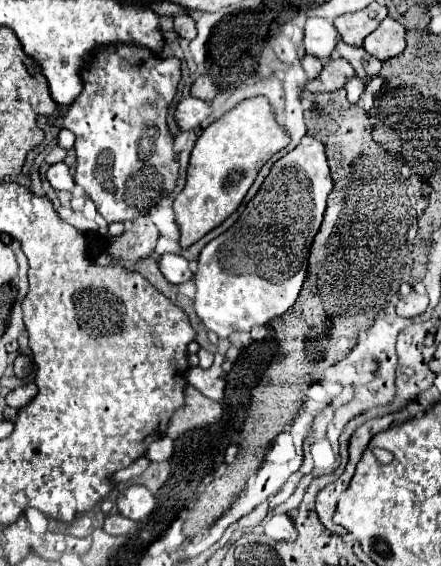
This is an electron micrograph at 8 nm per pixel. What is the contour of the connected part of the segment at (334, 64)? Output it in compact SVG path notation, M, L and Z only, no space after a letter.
M331 57L329 61L325 61L325 67L321 71L321 75L313 81L309 81L303 91L309 93L323 93L323 91L337 91L345 85L347 77L353 75L353 67L347 59L343 57Z

